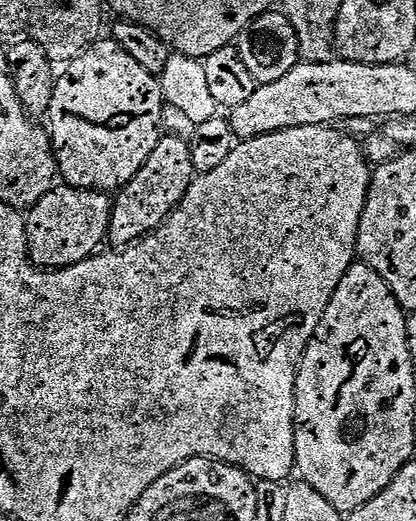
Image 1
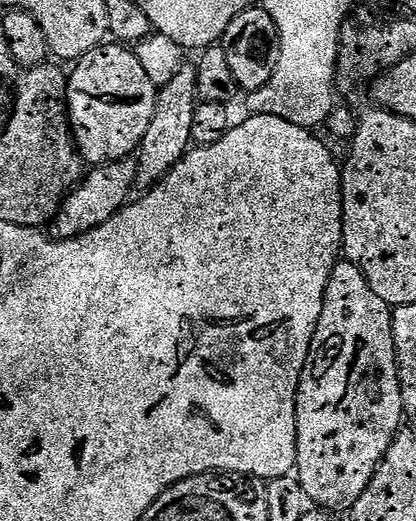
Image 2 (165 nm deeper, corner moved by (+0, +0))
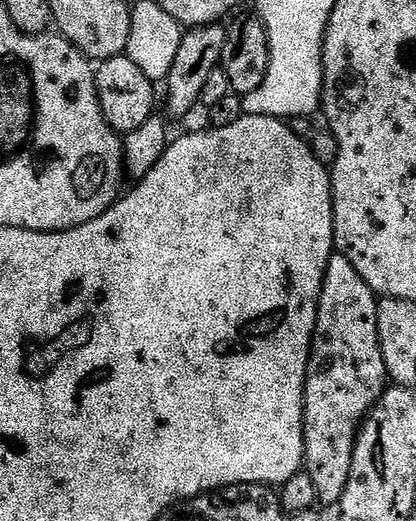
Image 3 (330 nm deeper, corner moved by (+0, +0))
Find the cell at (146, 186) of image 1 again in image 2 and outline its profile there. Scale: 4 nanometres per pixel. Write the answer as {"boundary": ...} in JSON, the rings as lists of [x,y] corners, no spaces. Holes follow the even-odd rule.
{"boundary":[[[184,64],[172,80],[159,89],[154,116],[136,154],[138,164],[136,185],[139,191],[148,191],[153,185],[160,183],[161,178],[172,170],[190,150],[194,112],[200,102],[197,76],[198,71],[195,65]]]}

